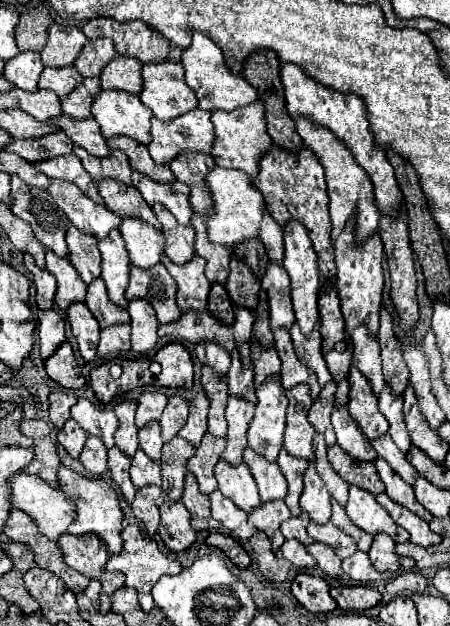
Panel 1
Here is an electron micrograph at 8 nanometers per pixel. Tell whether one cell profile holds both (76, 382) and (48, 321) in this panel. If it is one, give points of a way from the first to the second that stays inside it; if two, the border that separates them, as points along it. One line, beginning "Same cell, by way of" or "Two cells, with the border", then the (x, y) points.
Two cells, with the border (45, 361), (48, 360), (48, 358), (50, 358), (52, 354), (55, 354), (56, 350), (59, 349), (59, 347), (65, 341), (67, 341)

